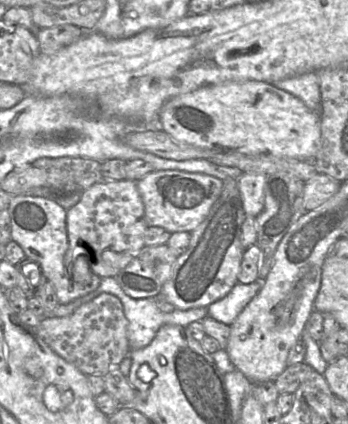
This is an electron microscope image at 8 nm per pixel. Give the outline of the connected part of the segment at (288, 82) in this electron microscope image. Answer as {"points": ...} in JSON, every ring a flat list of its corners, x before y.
{"points":[[317,72,288,77,274,82,273,85,296,96,309,109,320,111,321,92]]}

